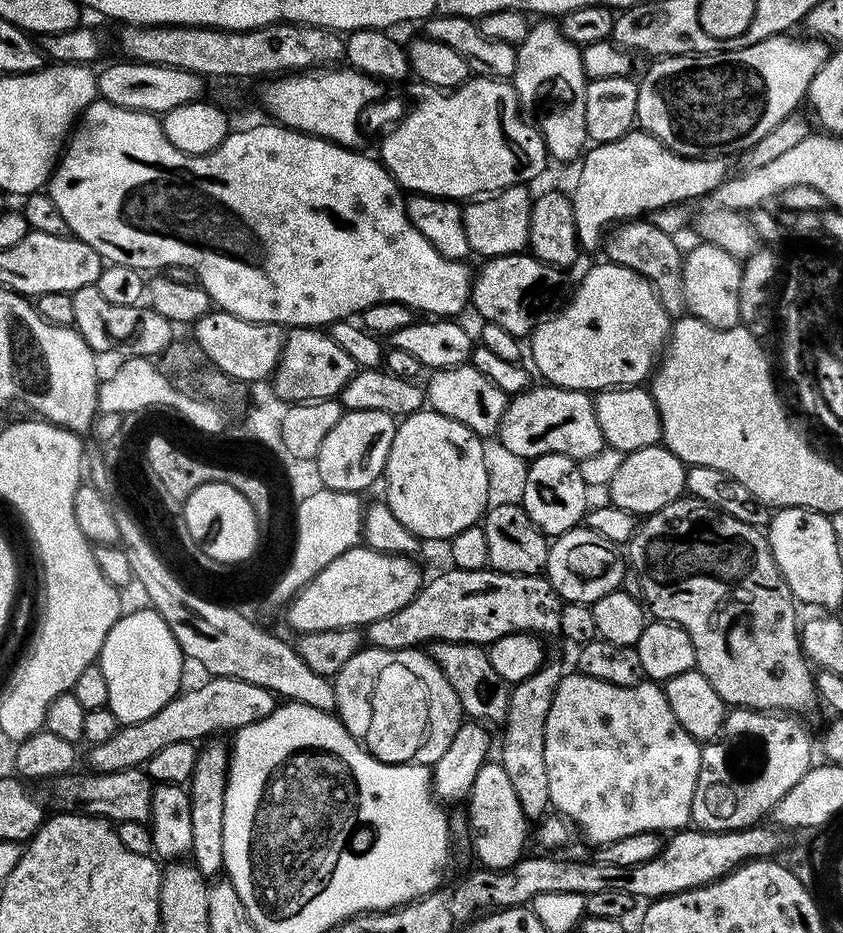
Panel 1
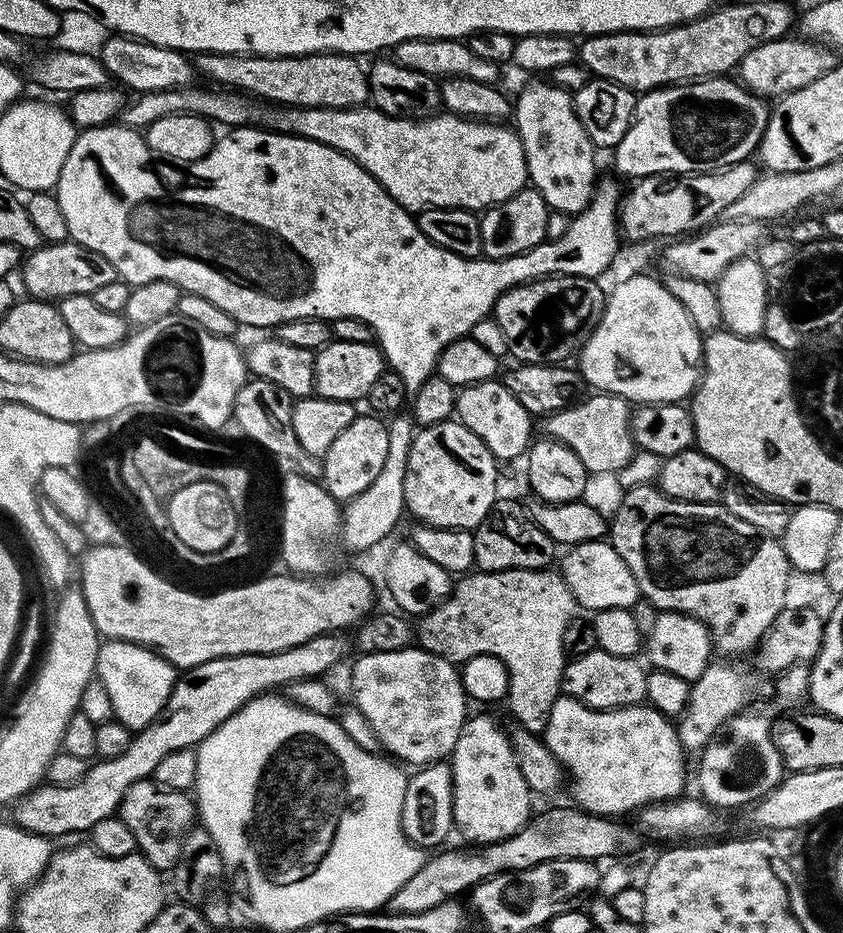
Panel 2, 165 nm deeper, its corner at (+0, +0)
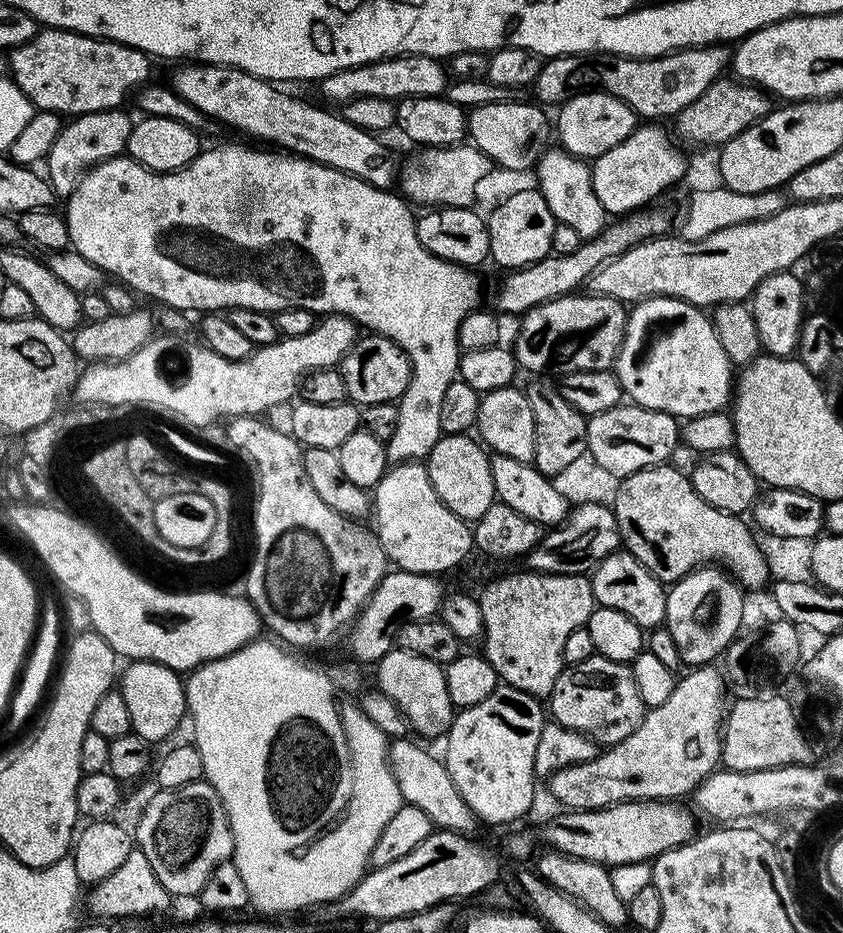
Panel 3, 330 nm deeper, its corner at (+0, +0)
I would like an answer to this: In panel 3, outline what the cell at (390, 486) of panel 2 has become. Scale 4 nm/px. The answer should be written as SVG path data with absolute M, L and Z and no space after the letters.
M220 144L209 152L208 149L201 151L195 160L184 168L179 168L177 172L152 172L127 154L102 162L97 168L89 170L80 180L80 185L72 191L72 195L67 197L66 219L72 239L71 247L82 254L82 258L94 262L94 266L101 268L109 277L121 284L127 284L133 293L141 297L149 296L164 308L179 308L185 314L207 314L230 308L249 308L275 314L287 308L301 308L317 314L348 316L361 329L368 328L364 330L392 340L408 355L408 361L412 364L412 377L398 401L398 430L394 430L394 434L386 442L388 459L392 464L427 461L430 450L434 450L442 435L442 398L450 382L457 380L460 370L460 327L469 314L481 307L479 278L472 273L475 271L471 267L451 264L449 260L438 258L430 254L430 250L426 250L422 242L418 242L416 216L403 195L386 188L375 188L370 186L370 182L362 182L362 178L354 178L330 166L322 166L304 156L294 156L283 150L263 152L260 149L263 147L252 147L256 148L247 148L244 144Z

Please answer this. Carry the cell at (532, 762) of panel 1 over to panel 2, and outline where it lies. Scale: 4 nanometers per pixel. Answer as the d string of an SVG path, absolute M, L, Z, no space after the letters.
M535 568L534 570L502 570L501 572L482 572L479 570L473 571L471 574L464 574L455 581L453 590L446 599L438 606L434 606L431 610L419 617L418 623L415 625L416 640L419 647L423 648L425 652L434 654L438 658L448 660L450 663L460 666L463 665L466 659L466 651L468 649L473 656L493 656L498 658L506 666L508 671L508 695L506 697L506 705L512 711L512 716L517 725L522 728L531 728L533 730L542 730L546 726L546 722L550 718L550 706L554 706L554 702L561 696L562 689L560 683L562 682L562 674L564 673L564 665L566 657L562 650L562 634L566 634L566 626L574 619L578 612L578 605L574 594L570 590L570 586L566 586L564 577L556 570L541 570Z

